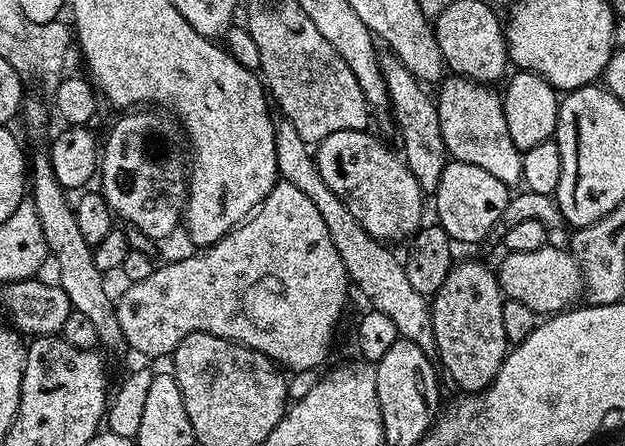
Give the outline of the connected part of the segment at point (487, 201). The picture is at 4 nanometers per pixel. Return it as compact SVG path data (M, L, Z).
M451 159L440 178L440 186L433 193L434 208L438 211L437 223L447 232L451 241L474 244L491 235L493 227L500 222L512 197L507 184L479 166Z

